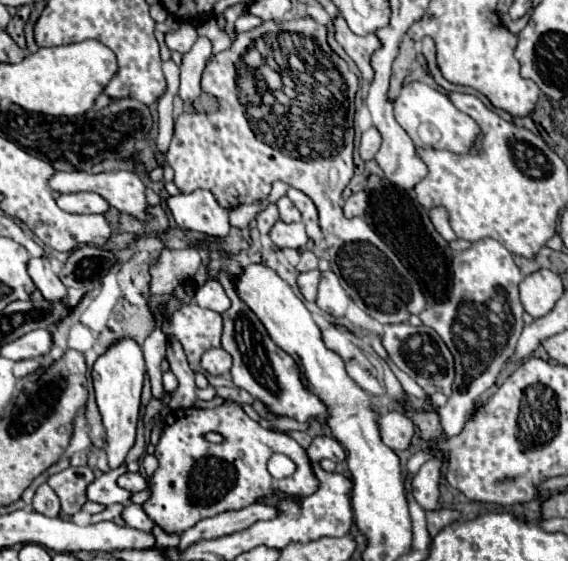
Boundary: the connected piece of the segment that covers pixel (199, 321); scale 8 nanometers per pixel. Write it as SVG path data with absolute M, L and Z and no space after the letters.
M188 303L174 311L170 319L162 313L162 331L166 337L180 341L190 365L196 365L200 363L202 353L220 347L222 315L198 307L196 303Z

